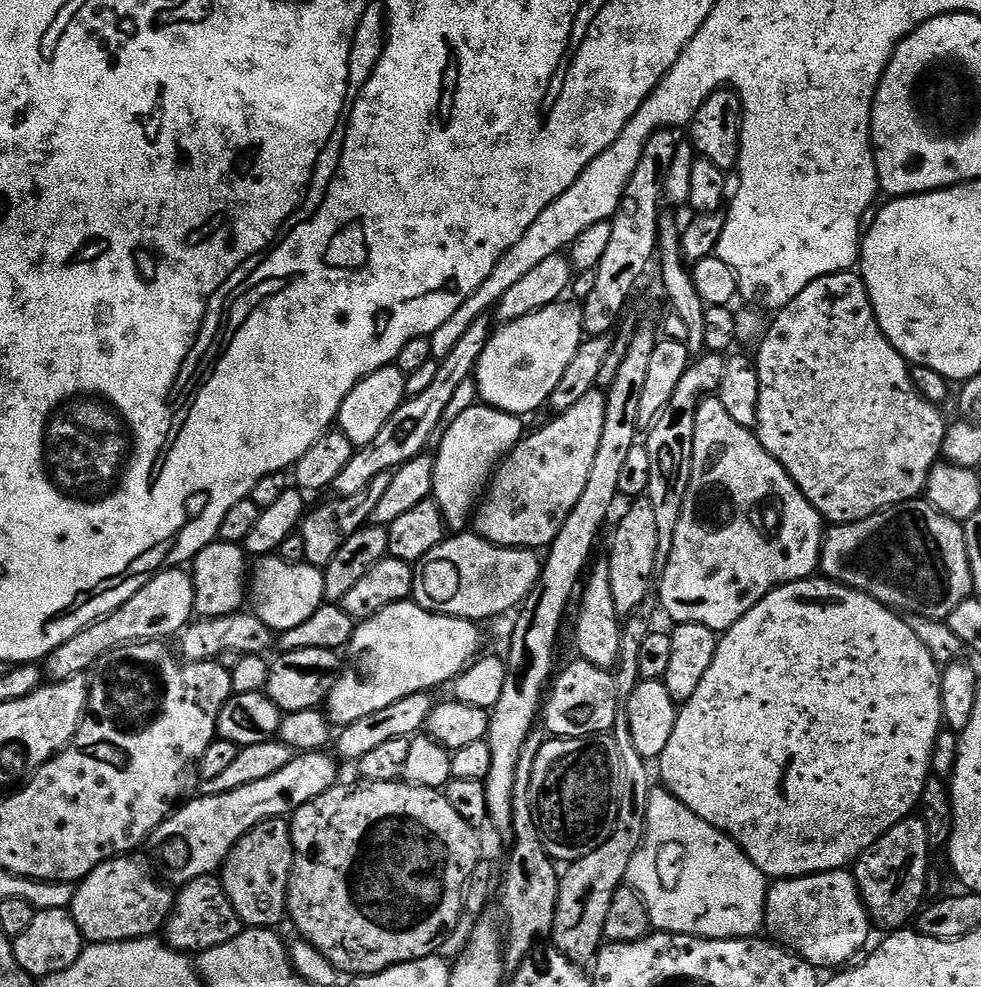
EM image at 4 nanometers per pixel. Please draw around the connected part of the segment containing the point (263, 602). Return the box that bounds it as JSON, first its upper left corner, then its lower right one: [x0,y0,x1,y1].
[248,554,325,634]

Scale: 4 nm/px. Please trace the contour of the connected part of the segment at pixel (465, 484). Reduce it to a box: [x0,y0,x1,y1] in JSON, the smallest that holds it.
[431,402,526,530]

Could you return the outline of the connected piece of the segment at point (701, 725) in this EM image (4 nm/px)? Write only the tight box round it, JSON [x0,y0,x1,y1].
[658,578,944,878]

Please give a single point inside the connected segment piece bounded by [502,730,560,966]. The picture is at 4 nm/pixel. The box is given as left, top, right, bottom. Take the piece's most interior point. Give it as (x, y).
(530, 884)

